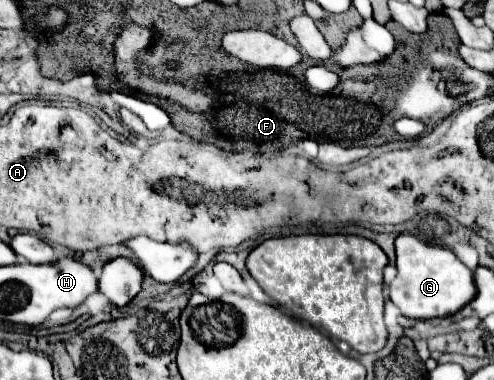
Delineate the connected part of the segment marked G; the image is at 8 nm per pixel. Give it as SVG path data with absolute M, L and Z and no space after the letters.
M400 234L396 238L396 266L398 274L388 286L388 296L406 318L428 320L452 316L476 296L472 270L468 270L452 250L426 244L412 234Z

